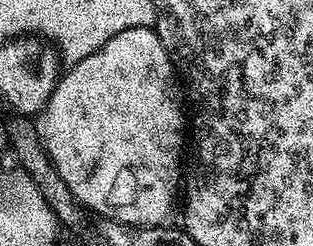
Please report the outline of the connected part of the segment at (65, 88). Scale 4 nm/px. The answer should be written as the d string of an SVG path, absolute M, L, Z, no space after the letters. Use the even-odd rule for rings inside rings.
M123 30L123 34L115 34L115 38L103 42L95 54L87 54L87 58L68 65L60 73L49 101L39 113L40 141L78 204L107 220L155 228L168 221L165 219L172 214L173 203L179 200L183 145L187 140L186 133L185 136L181 133L187 128L187 112L181 109L181 100L183 104L182 85L156 31Z

